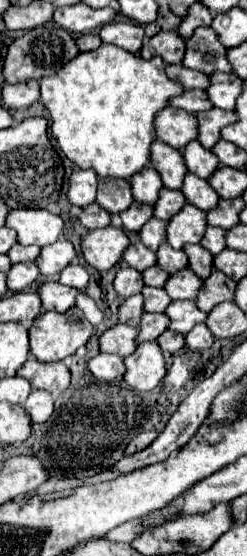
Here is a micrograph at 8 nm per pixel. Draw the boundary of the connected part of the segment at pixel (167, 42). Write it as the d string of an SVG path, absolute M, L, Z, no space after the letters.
M159 32L145 42L139 56L143 60L151 60L153 56L161 56L165 64L181 64L185 54L185 40L177 32Z

